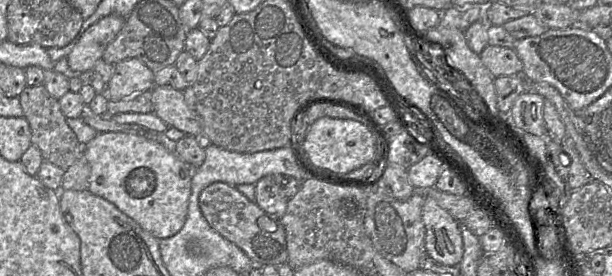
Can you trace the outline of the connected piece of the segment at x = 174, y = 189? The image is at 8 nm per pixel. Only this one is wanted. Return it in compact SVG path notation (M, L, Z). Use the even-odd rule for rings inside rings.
M100 132L84 145L83 155L91 170L87 188L90 192L114 204L157 239L169 238L182 229L187 217L195 168L175 152L147 138L144 132Z

